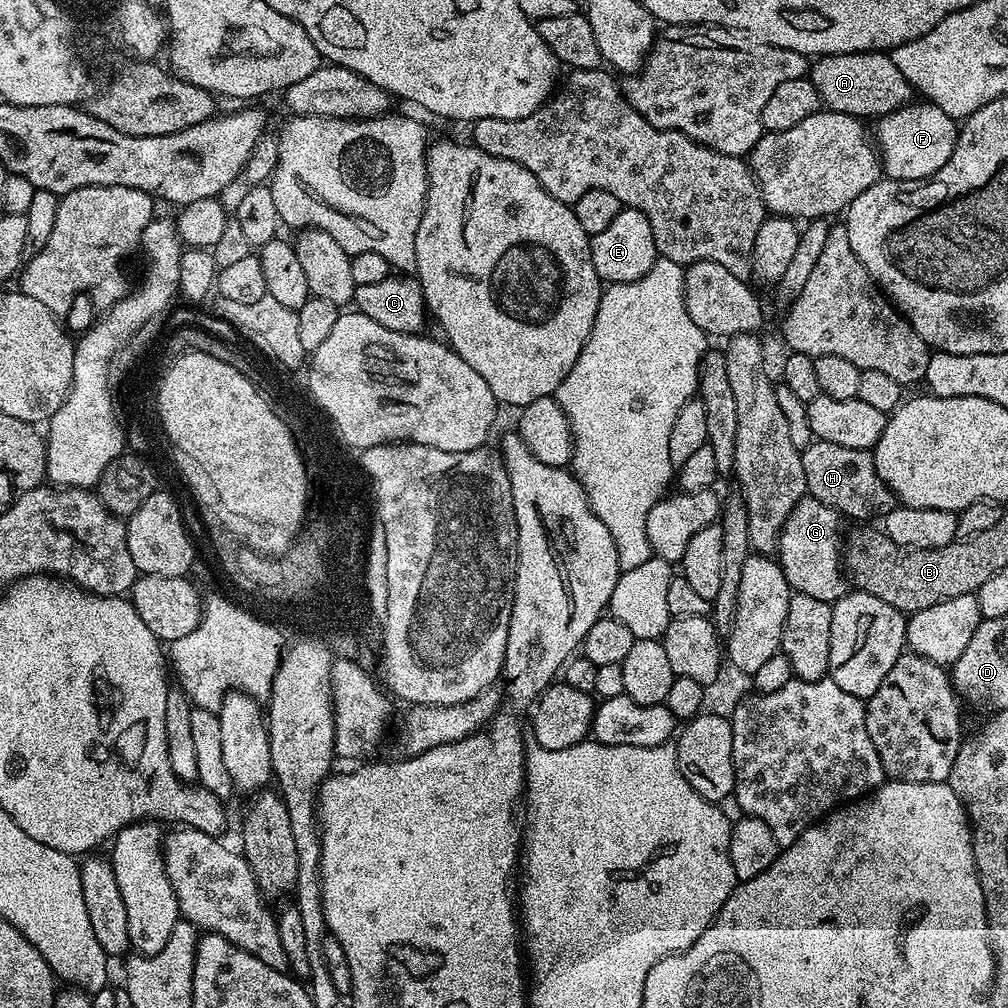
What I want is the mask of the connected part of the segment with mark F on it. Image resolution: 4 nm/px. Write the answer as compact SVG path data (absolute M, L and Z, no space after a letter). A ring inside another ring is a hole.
M909 102L875 121L874 143L880 153L882 172L889 180L924 180L933 176L954 154L957 121L950 119L936 104Z

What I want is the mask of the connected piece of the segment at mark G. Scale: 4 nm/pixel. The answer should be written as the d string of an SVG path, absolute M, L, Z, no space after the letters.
M807 494L801 498L798 506L794 506L794 510L790 510L790 518L786 518L780 531L778 563L793 593L818 598L818 602L833 605L849 591L850 584L842 563L840 523L840 513Z

